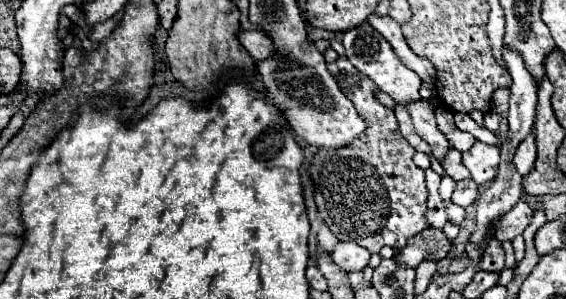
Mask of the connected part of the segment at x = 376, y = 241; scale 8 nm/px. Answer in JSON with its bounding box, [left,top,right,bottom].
[309,74,429,254]

